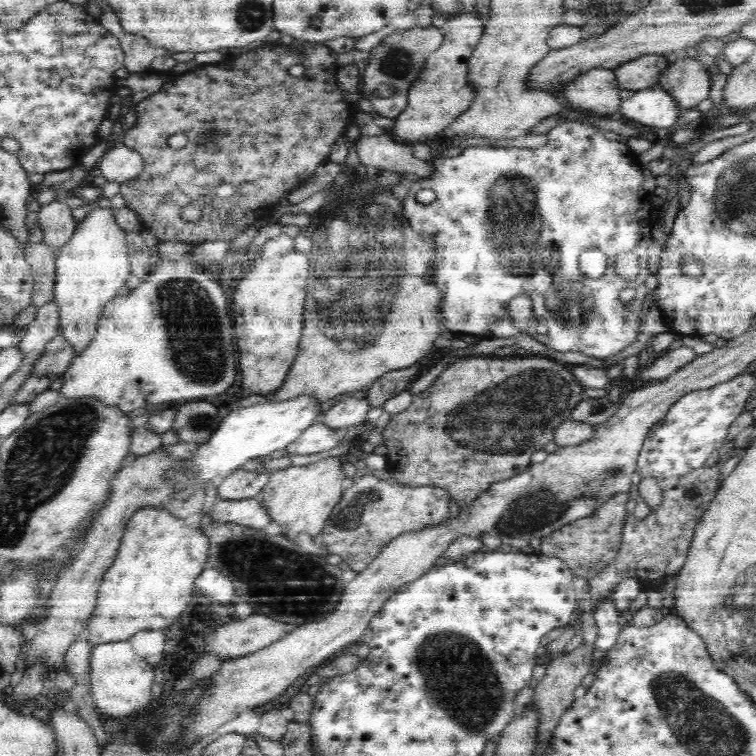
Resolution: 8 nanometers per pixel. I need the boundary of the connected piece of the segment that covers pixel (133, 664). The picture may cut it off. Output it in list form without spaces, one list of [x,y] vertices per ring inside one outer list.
[[[128,639],[94,645],[89,657],[89,670],[91,695],[95,707],[101,709],[102,713],[110,717],[128,718],[138,710],[142,710],[144,706],[148,706],[156,672],[144,657],[134,652]]]

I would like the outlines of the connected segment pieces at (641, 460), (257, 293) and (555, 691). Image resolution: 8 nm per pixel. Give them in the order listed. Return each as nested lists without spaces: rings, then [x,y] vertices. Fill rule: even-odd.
[[[746,371],[738,374],[738,378],[734,378],[732,382],[692,391],[678,399],[667,412],[661,427],[650,433],[643,442],[636,466],[640,480],[648,477],[663,479],[680,476],[704,465],[726,440],[730,424],[746,410],[746,402],[754,383],[755,373]]]
[[[288,250],[276,259],[255,258],[250,272],[234,290],[234,330],[240,356],[240,390],[244,396],[270,394],[287,380],[299,351],[310,262],[306,254]]]
[[[582,644],[578,646],[574,652],[566,654],[566,656],[556,657],[546,664],[545,676],[533,685],[534,699],[532,704],[539,706],[539,746],[544,747],[549,742],[550,735],[553,733],[554,727],[560,722],[560,718],[564,712],[575,702],[574,690],[580,686],[580,682],[586,674],[590,672],[590,665],[594,662],[593,651]]]

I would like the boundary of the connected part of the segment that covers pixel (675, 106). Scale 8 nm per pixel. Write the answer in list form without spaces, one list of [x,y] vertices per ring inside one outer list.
[[[646,87],[621,102],[619,112],[629,124],[668,129],[677,124],[682,107],[662,87]]]

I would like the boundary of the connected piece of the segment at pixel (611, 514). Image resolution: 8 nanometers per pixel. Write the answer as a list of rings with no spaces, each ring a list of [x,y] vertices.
[[[629,492],[612,495],[592,514],[552,532],[548,540],[542,540],[542,552],[545,552],[546,556],[555,556],[564,560],[570,567],[572,575],[584,578],[588,582],[594,579],[604,567],[612,562],[620,548],[628,500],[630,500]]]

